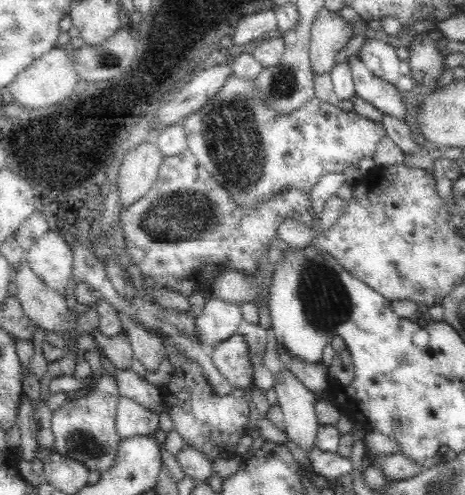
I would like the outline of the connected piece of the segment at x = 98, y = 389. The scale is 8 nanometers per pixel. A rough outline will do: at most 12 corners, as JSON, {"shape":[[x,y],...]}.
{"shape":[[118,368],[87,395],[56,407],[55,452],[100,474],[121,442],[115,430],[121,398]]}

